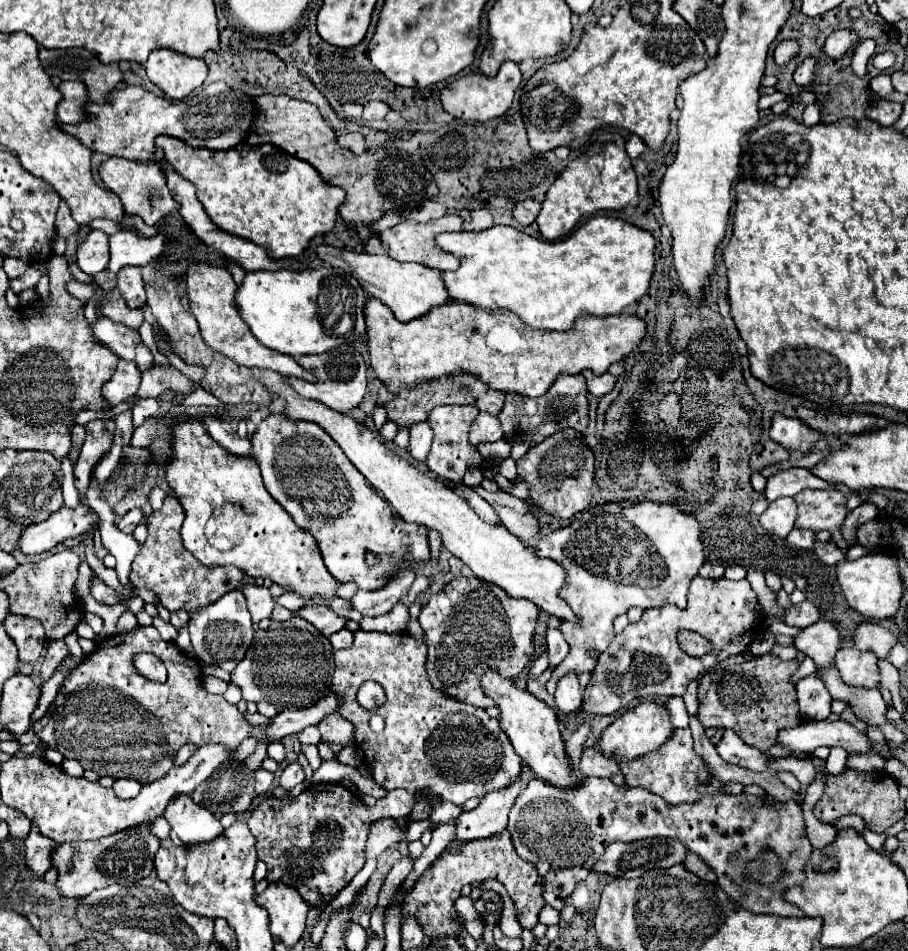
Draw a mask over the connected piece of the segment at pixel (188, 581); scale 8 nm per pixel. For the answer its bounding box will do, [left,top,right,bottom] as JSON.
[132,496,246,612]

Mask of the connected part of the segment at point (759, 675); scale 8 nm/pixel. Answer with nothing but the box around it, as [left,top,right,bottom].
[698,654,802,750]

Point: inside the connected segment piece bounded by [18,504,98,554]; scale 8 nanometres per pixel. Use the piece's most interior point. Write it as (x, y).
(67, 523)

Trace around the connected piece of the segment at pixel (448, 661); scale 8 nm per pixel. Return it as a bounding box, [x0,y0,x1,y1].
[420,578,538,708]

